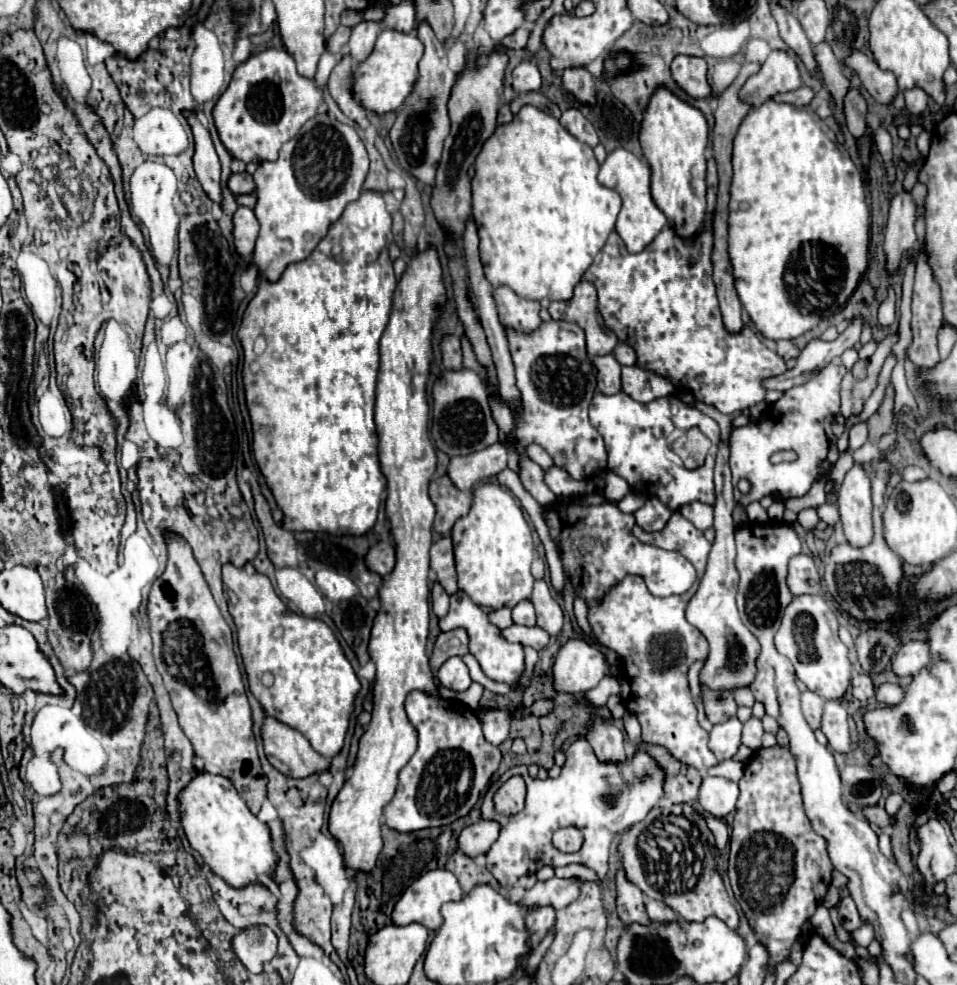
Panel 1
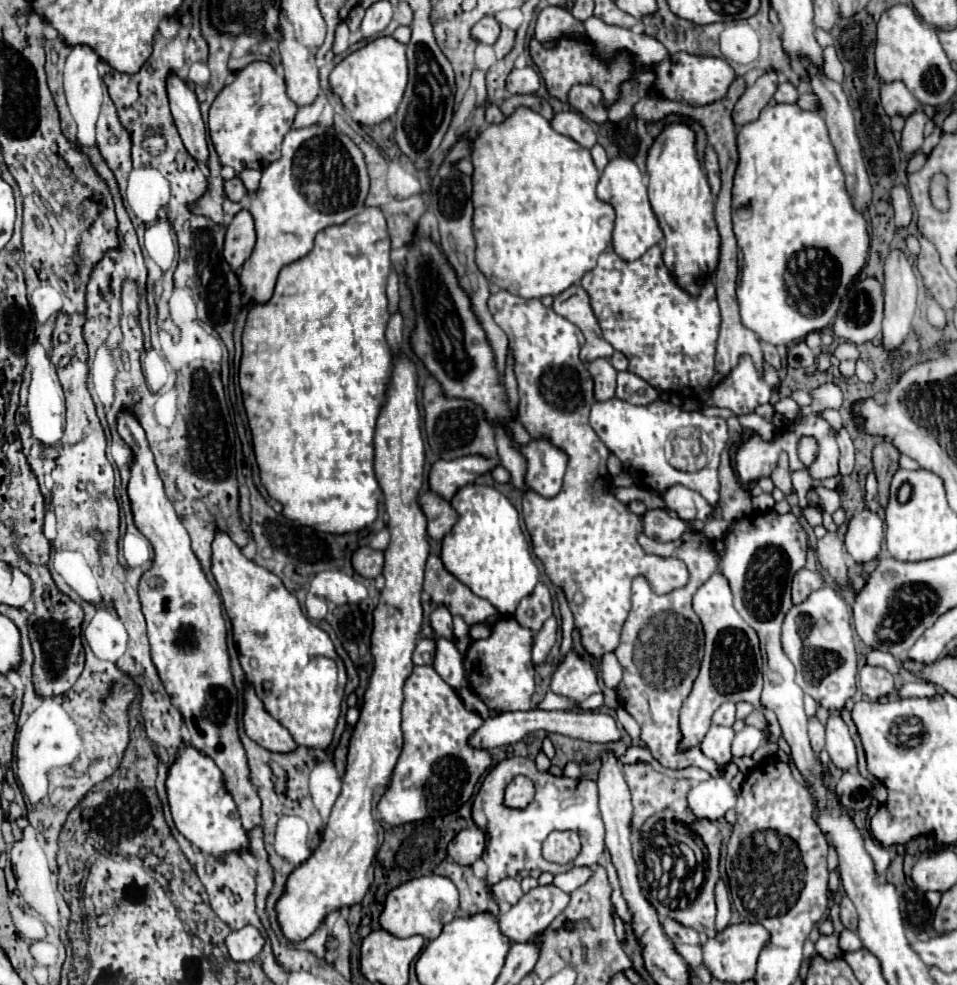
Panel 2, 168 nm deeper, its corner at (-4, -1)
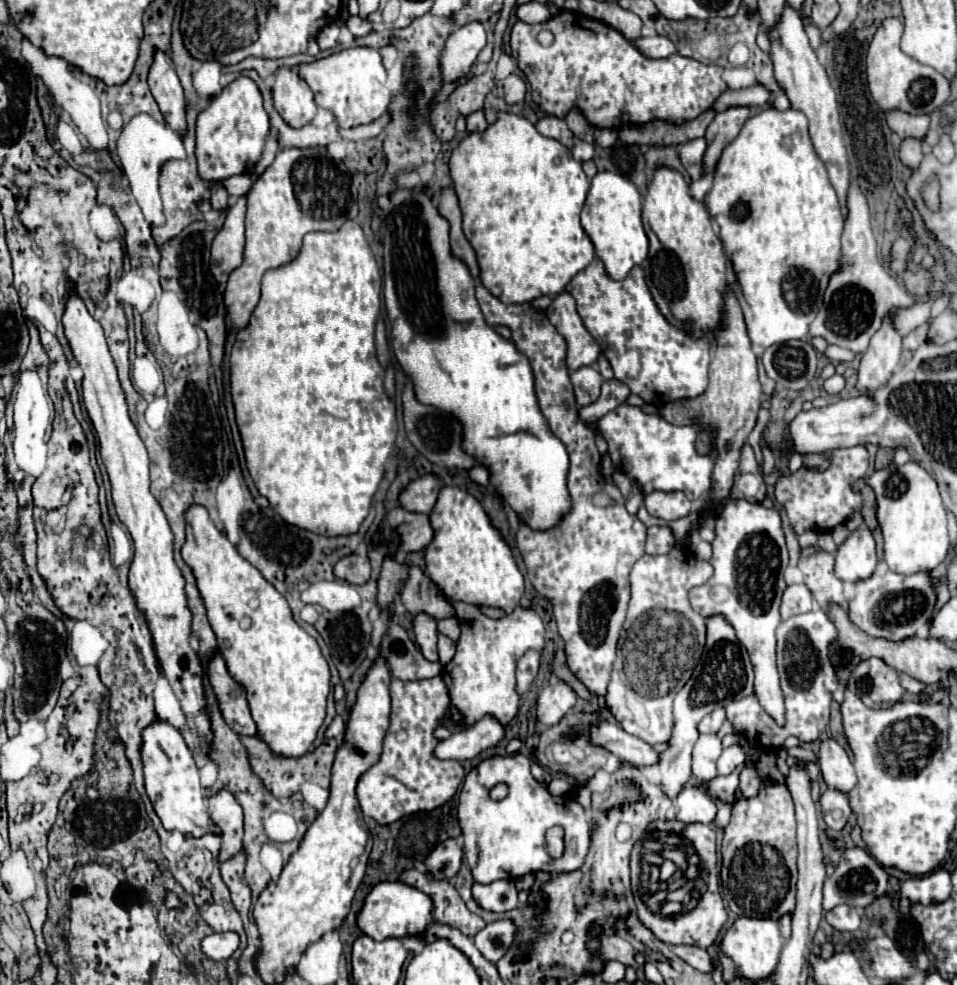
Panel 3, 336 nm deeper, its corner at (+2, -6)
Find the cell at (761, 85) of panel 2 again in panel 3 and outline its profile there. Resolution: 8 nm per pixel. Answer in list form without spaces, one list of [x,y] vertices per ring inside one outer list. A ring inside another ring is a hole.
[[[732,107],[728,111],[716,113],[714,121],[708,125],[706,129],[706,155],[704,155],[704,163],[702,163],[702,175],[710,173],[716,165],[716,161],[722,155],[722,149],[740,133],[742,125],[746,123],[750,115],[748,107]]]

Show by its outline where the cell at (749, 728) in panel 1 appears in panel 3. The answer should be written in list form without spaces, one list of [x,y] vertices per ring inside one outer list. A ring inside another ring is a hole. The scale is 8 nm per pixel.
[[[732,745],[732,747],[724,749],[718,759],[718,775],[730,775],[736,767],[740,767],[744,763],[744,759],[746,759],[746,755],[740,745]]]

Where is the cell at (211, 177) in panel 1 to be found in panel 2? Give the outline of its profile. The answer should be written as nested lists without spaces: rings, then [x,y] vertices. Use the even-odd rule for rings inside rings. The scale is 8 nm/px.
[[[176,76],[168,78],[168,98],[174,122],[178,126],[180,138],[188,150],[188,154],[208,166],[208,140],[206,140],[206,126],[198,108],[198,100],[194,90]]]

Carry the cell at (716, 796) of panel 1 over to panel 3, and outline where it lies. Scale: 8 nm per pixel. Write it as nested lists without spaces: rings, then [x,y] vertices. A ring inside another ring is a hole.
[[[684,787],[674,801],[676,819],[682,823],[712,823],[716,817],[716,801],[700,787]]]

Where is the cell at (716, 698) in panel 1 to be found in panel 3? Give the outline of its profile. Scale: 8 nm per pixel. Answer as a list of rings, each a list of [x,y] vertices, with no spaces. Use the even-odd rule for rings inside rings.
[[[716,709],[716,711],[712,711],[710,715],[706,715],[706,717],[698,723],[698,731],[700,731],[700,733],[716,733],[716,731],[722,727],[724,719],[726,719],[724,709]]]

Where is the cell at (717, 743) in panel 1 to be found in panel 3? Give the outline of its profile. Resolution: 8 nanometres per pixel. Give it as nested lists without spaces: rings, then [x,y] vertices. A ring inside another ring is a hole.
[[[700,735],[692,751],[692,773],[696,779],[714,779],[716,761],[722,753],[722,741],[716,735]]]

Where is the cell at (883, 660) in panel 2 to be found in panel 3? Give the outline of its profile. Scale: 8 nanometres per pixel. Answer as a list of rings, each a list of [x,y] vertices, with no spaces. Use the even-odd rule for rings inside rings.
[[[902,673],[902,685],[904,685],[904,687],[908,689],[908,693],[912,693],[912,695],[920,695],[920,693],[926,691],[926,683],[922,683],[922,681],[906,675],[906,673]]]

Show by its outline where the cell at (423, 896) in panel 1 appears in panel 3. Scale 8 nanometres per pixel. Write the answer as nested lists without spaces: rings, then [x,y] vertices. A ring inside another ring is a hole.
[[[378,883],[370,889],[370,893],[364,899],[364,905],[356,917],[356,923],[360,931],[376,941],[388,939],[388,937],[408,937],[408,935],[422,935],[424,929],[434,923],[432,919],[432,901],[422,891],[402,885],[402,883]]]

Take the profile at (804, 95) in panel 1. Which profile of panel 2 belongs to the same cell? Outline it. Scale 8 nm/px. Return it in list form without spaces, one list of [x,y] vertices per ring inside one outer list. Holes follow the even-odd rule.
[[[782,80],[776,94],[774,94],[774,100],[786,102],[786,104],[796,104],[798,102],[798,90],[788,80]]]

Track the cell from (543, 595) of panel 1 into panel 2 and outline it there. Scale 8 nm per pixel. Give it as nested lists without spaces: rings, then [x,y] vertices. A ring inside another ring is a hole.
[[[552,616],[544,622],[542,630],[534,638],[534,648],[532,648],[532,662],[534,664],[540,664],[546,658],[546,654],[550,652],[550,648],[556,642],[556,632],[558,632],[558,620]]]

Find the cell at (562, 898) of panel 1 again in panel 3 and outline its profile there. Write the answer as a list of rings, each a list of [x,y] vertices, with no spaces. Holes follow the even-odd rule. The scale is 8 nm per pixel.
[[[494,921],[488,923],[476,937],[474,945],[478,951],[492,963],[496,963],[514,941],[514,923],[512,921]]]

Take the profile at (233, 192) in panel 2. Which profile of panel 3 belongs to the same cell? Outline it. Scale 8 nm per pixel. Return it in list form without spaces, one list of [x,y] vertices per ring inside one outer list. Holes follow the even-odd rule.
[[[222,183],[210,185],[210,205],[214,211],[224,211],[228,207],[228,193],[222,187]]]

